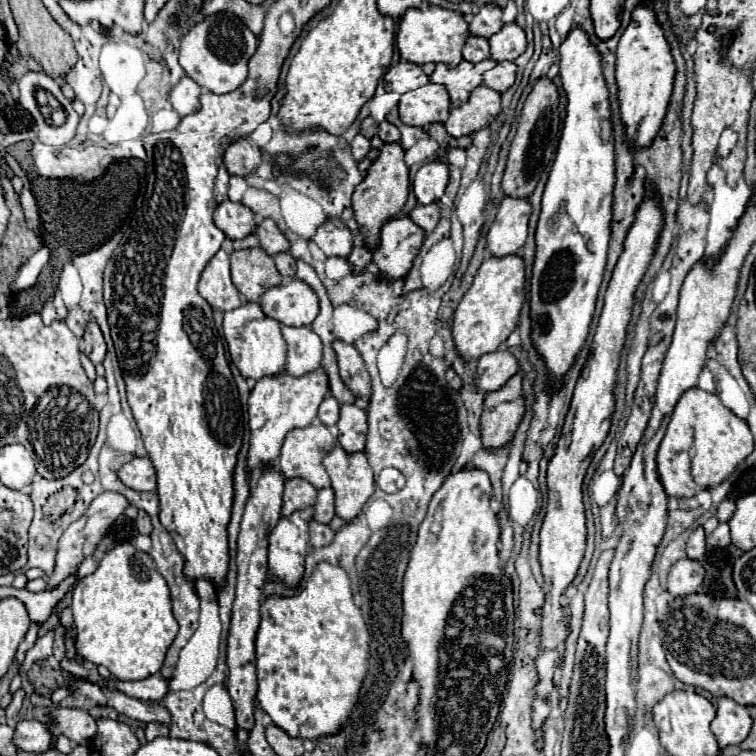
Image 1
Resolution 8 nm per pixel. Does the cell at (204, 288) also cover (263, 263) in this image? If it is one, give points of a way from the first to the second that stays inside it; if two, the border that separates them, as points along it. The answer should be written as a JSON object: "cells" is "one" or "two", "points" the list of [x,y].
{"cells":"two","points":[[229,250],[230,275],[233,284],[235,285],[235,288],[239,290],[241,298],[243,298],[243,300]]}

